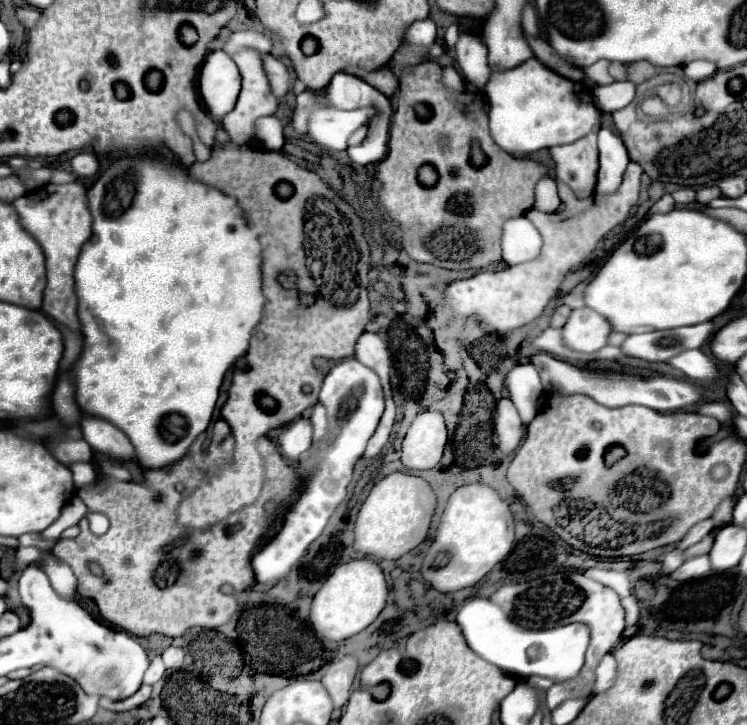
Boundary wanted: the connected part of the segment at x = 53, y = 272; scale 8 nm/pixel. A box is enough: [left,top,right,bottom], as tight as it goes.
[12,184,92,330]

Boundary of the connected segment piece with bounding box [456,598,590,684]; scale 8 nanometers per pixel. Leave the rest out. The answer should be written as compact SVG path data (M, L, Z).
M468 598L456 616L456 622L468 642L468 646L490 664L496 664L506 674L524 676L544 676L556 684L570 682L578 678L584 664L584 652L590 642L588 626L568 624L552 630L526 630L516 626L496 604L488 598Z

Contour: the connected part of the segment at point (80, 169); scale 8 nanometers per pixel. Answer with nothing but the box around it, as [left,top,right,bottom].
[72,152,100,178]

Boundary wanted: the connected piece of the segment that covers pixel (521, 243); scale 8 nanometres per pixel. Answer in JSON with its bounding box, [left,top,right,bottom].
[502,218,542,266]

